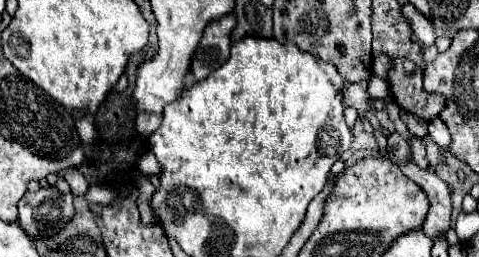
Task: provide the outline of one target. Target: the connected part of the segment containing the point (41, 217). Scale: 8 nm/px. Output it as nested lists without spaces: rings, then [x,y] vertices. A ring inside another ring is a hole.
[[[55,186],[27,192],[23,200],[19,200],[19,224],[33,238],[61,228],[73,212],[71,194],[59,192]]]

